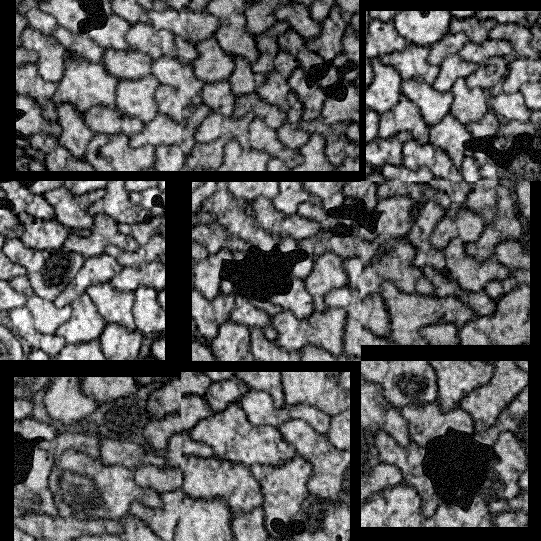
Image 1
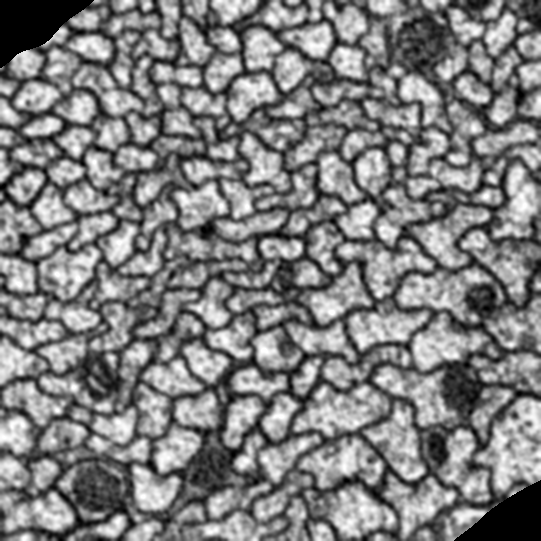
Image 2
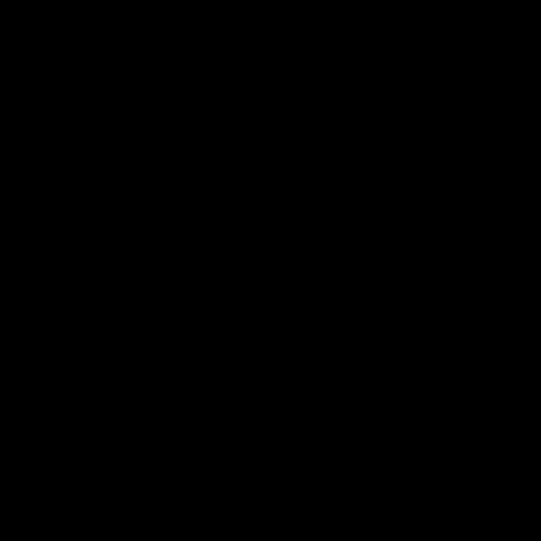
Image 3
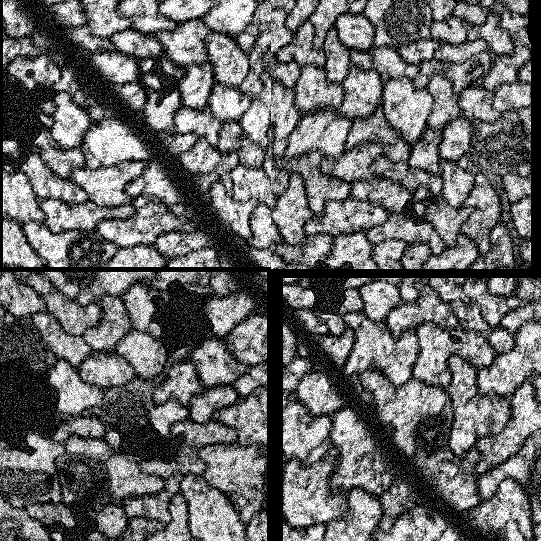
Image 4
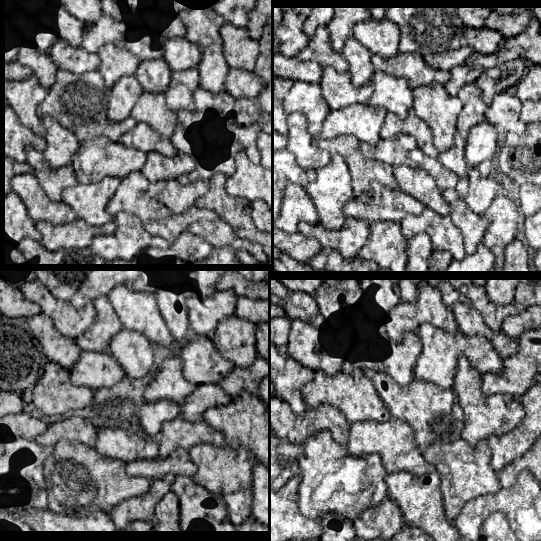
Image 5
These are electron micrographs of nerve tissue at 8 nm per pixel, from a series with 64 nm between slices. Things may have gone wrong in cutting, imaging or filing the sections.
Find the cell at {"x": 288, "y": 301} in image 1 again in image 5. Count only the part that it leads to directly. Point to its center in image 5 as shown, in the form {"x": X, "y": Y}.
{"x": 300, "y": 306}

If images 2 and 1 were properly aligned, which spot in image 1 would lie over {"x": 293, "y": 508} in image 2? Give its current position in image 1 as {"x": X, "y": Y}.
{"x": 174, "y": 499}

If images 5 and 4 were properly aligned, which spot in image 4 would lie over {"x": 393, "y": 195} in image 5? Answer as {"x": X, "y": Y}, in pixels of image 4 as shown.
{"x": 357, "y": 212}

